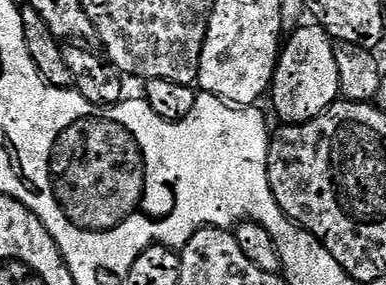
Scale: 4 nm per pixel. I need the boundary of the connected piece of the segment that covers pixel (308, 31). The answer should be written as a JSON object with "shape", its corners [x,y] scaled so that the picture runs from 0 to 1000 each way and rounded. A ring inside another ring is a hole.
{"shape":[[[795,77],[756,130],[733,144],[725,204],[705,263],[699,351],[705,379],[728,407],[738,439],[788,435],[834,400],[873,361],[881,337],[876,302],[876,218],[865,218],[865,144],[850,102],[816,77]]]}

